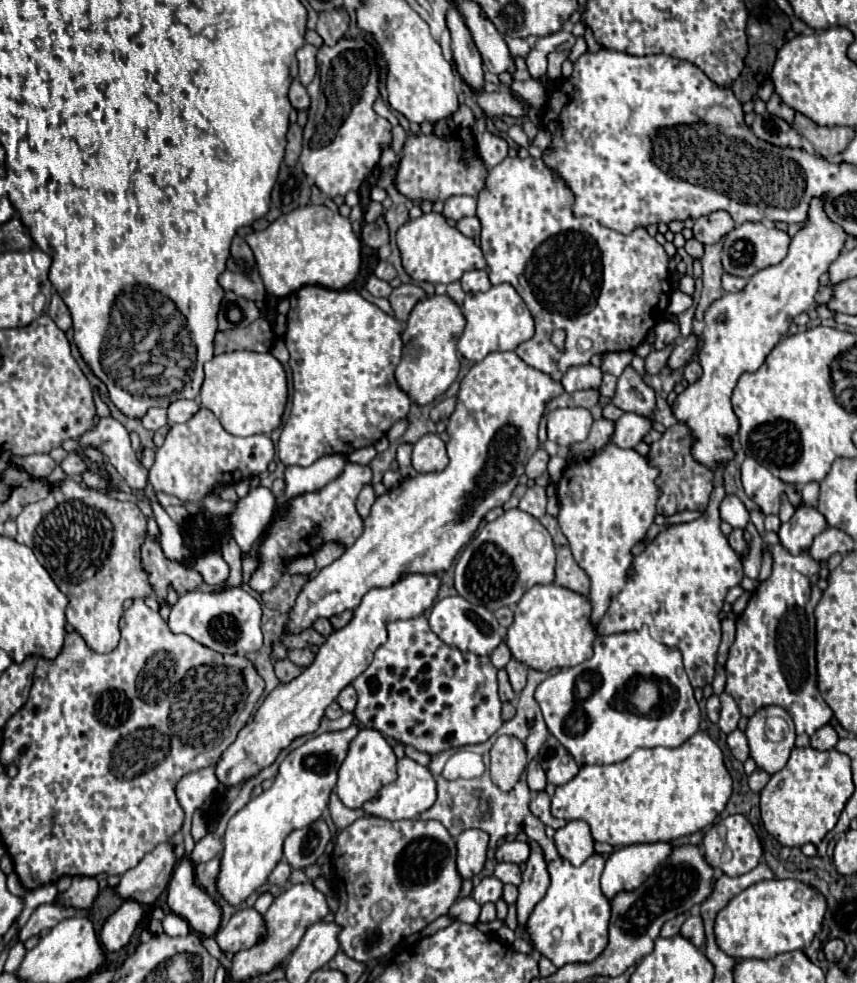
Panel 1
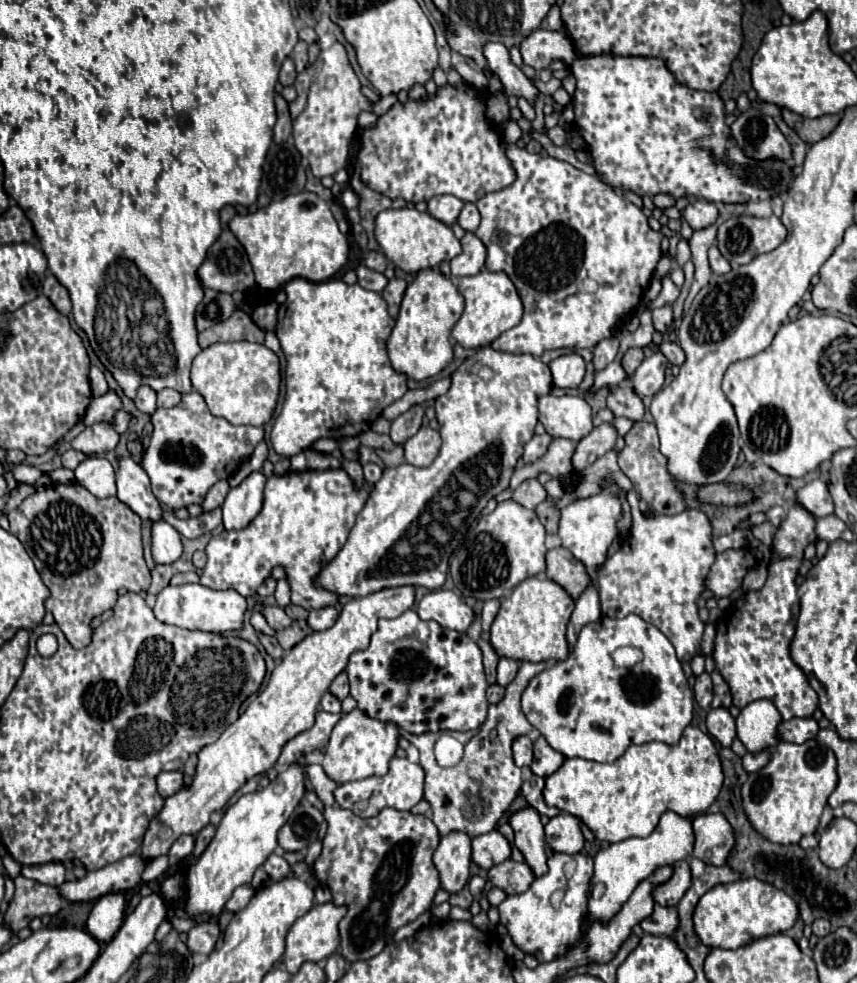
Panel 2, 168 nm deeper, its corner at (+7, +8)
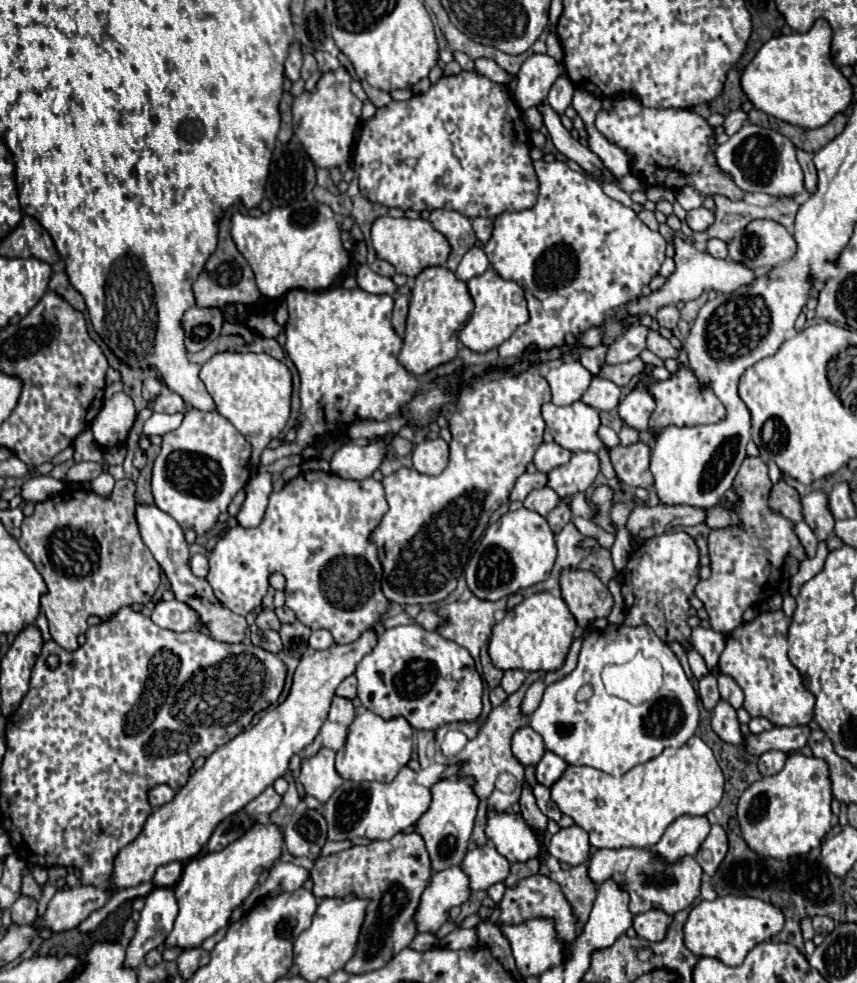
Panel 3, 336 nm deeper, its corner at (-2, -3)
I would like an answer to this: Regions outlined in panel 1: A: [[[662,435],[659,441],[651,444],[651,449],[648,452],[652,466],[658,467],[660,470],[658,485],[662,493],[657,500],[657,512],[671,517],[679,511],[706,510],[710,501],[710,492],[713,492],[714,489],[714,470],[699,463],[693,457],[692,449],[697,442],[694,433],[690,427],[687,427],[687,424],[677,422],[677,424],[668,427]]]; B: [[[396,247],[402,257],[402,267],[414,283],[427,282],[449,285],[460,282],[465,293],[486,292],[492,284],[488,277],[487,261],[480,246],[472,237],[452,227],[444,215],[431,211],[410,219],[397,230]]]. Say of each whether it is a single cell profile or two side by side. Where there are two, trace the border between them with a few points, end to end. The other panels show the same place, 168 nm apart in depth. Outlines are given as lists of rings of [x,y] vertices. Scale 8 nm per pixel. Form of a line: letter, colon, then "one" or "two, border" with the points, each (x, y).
A: one
B: two, border (487, 270), (468, 270), (460, 277), (460, 281)

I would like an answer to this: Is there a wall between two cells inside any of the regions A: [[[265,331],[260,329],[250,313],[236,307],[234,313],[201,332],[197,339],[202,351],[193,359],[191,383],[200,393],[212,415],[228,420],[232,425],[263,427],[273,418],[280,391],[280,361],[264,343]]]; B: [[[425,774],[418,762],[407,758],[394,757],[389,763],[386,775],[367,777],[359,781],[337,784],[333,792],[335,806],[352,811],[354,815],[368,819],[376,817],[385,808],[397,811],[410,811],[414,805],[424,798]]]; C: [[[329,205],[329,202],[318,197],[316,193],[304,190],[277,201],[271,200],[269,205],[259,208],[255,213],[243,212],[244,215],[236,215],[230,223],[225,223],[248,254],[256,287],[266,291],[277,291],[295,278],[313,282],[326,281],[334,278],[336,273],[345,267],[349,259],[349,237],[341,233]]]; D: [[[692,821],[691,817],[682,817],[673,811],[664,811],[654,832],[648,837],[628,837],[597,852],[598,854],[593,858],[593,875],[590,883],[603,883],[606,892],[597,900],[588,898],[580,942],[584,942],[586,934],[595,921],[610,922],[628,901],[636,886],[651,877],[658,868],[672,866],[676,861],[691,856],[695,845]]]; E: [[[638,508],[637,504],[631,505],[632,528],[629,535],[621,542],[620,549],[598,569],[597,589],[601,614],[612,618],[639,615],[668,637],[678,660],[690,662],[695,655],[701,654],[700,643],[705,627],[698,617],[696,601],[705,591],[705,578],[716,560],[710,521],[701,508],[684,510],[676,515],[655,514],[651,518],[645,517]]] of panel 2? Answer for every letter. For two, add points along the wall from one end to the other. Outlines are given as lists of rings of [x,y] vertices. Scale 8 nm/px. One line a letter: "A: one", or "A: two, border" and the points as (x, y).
A: two, border (262, 344), (249, 340), (219, 341), (202, 349)
B: one
C: one
D: one
E: one

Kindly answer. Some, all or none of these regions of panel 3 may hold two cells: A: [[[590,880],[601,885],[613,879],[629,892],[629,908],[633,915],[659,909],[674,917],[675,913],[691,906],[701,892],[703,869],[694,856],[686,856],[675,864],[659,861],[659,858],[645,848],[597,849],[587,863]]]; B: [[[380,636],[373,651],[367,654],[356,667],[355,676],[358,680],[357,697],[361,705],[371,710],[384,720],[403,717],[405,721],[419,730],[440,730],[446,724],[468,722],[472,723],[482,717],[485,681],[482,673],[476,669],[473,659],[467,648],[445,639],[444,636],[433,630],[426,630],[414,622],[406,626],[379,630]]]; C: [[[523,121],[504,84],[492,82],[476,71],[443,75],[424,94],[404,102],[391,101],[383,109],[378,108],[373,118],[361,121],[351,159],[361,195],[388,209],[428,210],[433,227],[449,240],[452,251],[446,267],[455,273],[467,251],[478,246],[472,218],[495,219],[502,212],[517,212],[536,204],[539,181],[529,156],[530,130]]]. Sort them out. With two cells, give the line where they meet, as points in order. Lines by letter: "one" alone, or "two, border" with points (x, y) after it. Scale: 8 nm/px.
A: one
B: one
C: two, border (430, 212), (438, 208), (452, 209), (459, 211), (470, 219)

